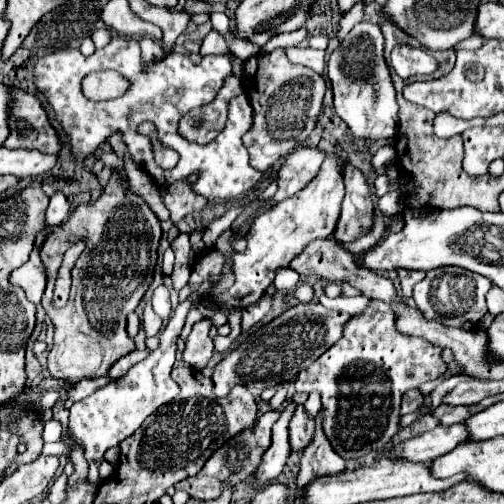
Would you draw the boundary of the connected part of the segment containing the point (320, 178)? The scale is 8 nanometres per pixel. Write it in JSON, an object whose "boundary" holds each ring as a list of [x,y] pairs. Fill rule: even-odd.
{"boundary":[[[328,154],[318,176],[302,192],[282,200],[270,212],[260,214],[254,220],[252,230],[246,236],[246,252],[232,256],[236,282],[228,292],[222,294],[224,302],[238,310],[258,302],[264,296],[264,290],[272,284],[274,270],[278,266],[288,266],[290,260],[300,254],[308,242],[316,238],[328,238],[334,232],[336,220],[340,216],[340,204],[344,198],[342,168],[344,160],[338,154]]]}

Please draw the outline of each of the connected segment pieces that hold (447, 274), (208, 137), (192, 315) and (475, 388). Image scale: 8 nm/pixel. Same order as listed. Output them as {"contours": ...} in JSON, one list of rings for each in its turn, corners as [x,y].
{"contours":[[[[456,266],[436,268],[426,272],[426,278],[414,286],[414,302],[418,310],[426,316],[426,320],[438,320],[440,324],[446,324],[450,328],[476,328],[476,324],[482,320],[482,316],[488,312],[486,308],[486,292],[490,290],[492,282],[484,276],[462,270]]],[[[214,98],[210,104],[190,110],[180,120],[180,134],[196,144],[212,142],[226,124],[230,100],[232,98]]],[[[193,308],[192,310],[190,310],[190,312],[186,317],[185,325],[180,334],[180,337],[182,338],[182,340],[184,340],[184,342],[186,342],[186,339],[190,334],[193,325],[203,318],[204,318],[203,315],[196,308]]],[[[470,378],[470,380],[460,382],[454,390],[450,390],[442,402],[450,404],[450,406],[472,406],[472,404],[478,404],[480,400],[488,398],[490,394],[492,392],[486,382]]]]}

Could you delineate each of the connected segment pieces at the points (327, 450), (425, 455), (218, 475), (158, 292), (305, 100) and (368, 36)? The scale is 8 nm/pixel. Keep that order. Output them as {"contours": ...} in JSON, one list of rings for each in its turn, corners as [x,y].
{"contours":[[[[318,414],[316,436],[312,444],[306,448],[306,452],[302,452],[296,484],[298,488],[306,488],[306,484],[310,484],[310,480],[316,480],[318,476],[334,476],[344,470],[346,470],[346,462],[334,452],[334,448],[330,448],[330,442],[322,432],[322,414]]],[[[466,422],[452,424],[452,426],[436,426],[430,432],[418,434],[416,438],[398,444],[390,458],[406,458],[414,462],[430,462],[438,456],[444,456],[452,448],[466,442]]],[[[268,410],[266,414],[262,414],[256,420],[252,430],[246,430],[246,432],[238,434],[236,438],[228,440],[222,448],[218,448],[218,452],[214,452],[214,456],[210,456],[210,460],[204,464],[204,468],[194,478],[186,478],[186,480],[178,482],[176,490],[184,490],[192,498],[210,500],[210,498],[218,498],[220,496],[224,480],[228,480],[232,486],[236,486],[236,484],[244,482],[246,478],[250,478],[256,472],[256,468],[258,468],[258,464],[262,460],[262,454],[266,452],[266,448],[270,448],[272,426],[278,420],[278,416],[280,416],[280,412],[274,412],[274,410]]],[[[158,286],[154,290],[152,308],[160,318],[168,318],[170,316],[170,312],[172,312],[172,308],[170,308],[170,292],[168,292],[166,286]]],[[[276,48],[270,54],[250,56],[244,62],[242,80],[244,92],[248,94],[254,108],[254,122],[244,136],[244,146],[250,154],[250,166],[266,174],[280,158],[302,146],[308,134],[316,128],[326,92],[326,80],[322,74],[306,66],[292,64],[284,48]]],[[[362,22],[350,30],[346,40],[330,54],[328,60],[328,78],[334,90],[334,108],[338,116],[348,124],[354,138],[378,140],[394,138],[398,128],[398,104],[396,90],[388,66],[382,56],[384,38],[378,26]]]]}

